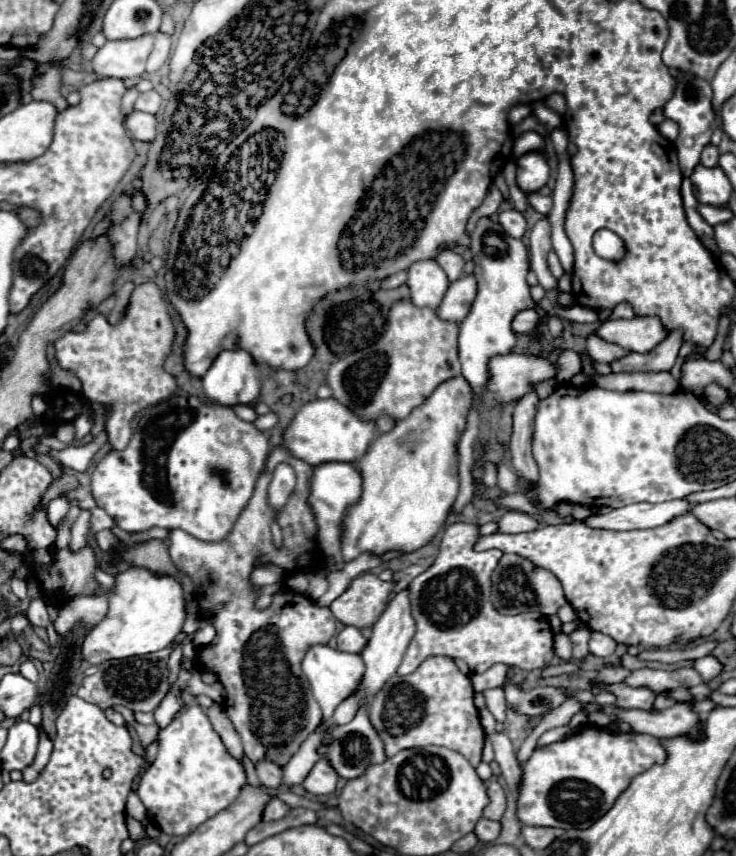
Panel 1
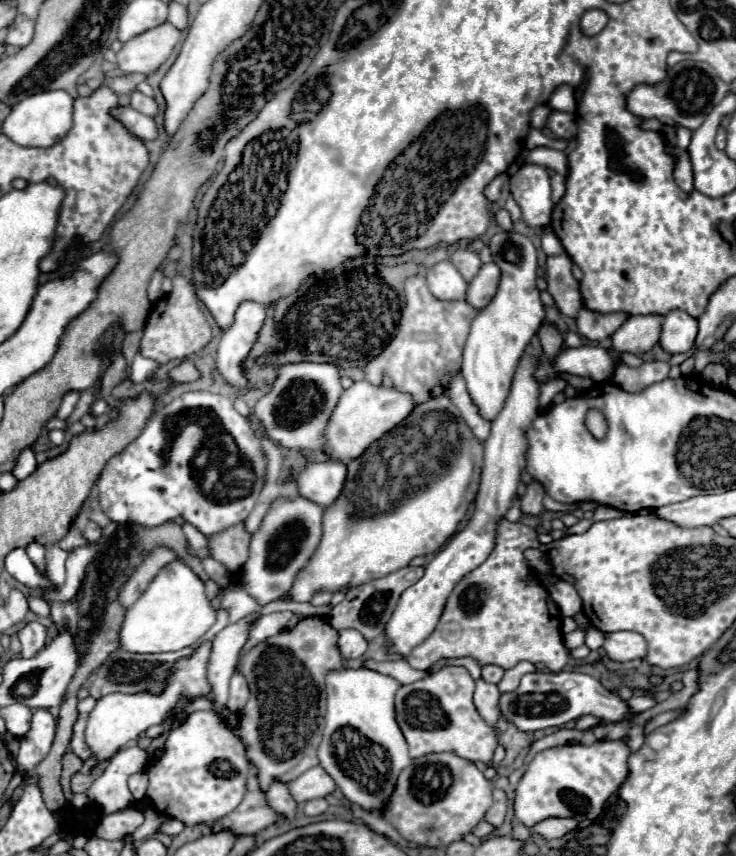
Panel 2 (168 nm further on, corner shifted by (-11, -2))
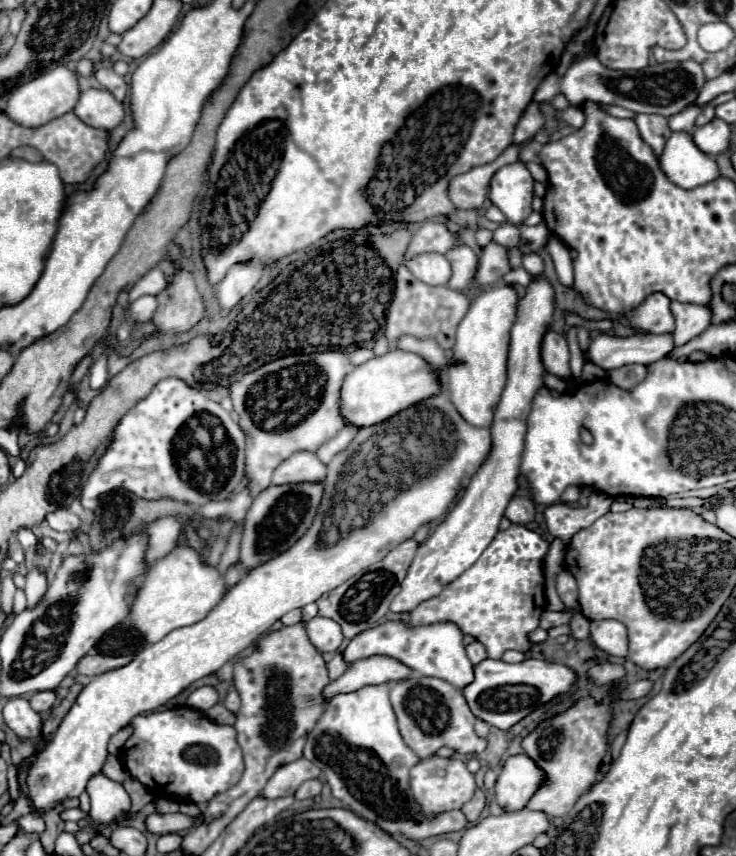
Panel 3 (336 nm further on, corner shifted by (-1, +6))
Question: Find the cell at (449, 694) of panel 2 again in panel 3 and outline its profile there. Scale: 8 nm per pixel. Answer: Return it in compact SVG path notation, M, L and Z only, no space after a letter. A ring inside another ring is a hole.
M410 677L390 687L390 703L398 719L400 735L422 759L434 755L440 747L450 747L460 755L480 755L486 749L486 739L474 733L476 717L466 707L460 689L452 683L434 677Z

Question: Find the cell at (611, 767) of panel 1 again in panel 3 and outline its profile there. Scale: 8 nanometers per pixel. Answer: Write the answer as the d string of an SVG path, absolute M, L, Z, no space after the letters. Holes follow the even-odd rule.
M522 753L508 757L494 785L496 803L504 811L520 811L522 807L526 807L530 795L534 795L542 779L542 771L534 767L534 761L528 755Z

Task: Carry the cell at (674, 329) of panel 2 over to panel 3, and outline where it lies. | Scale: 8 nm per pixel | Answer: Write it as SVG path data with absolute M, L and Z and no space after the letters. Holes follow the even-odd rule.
M672 301L672 311L676 317L676 331L674 331L676 345L688 343L690 339L704 333L712 325L712 309L706 305Z

